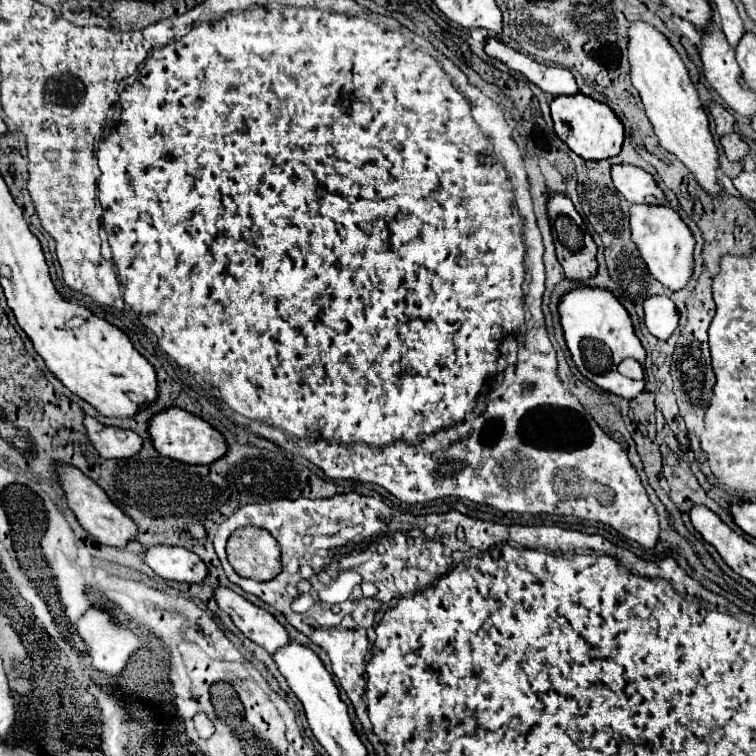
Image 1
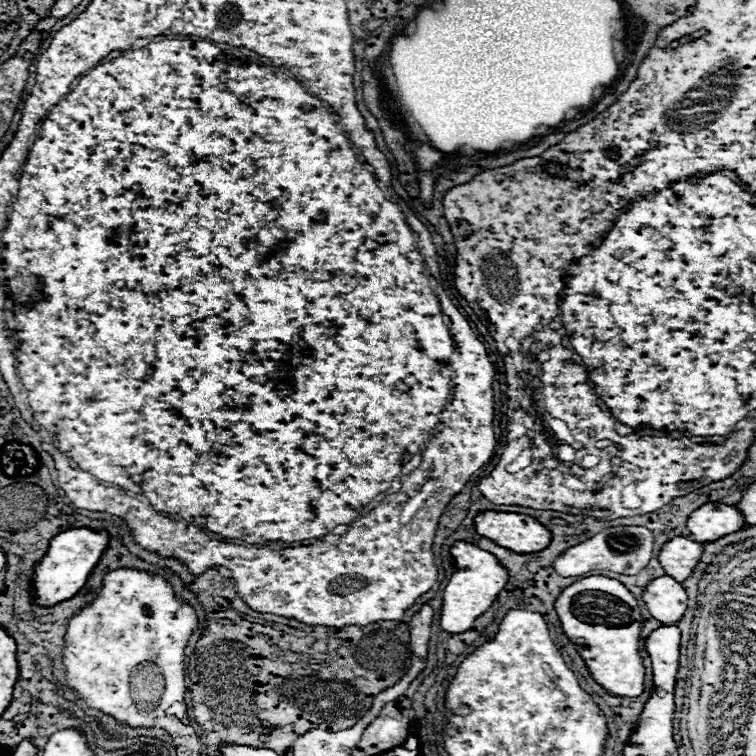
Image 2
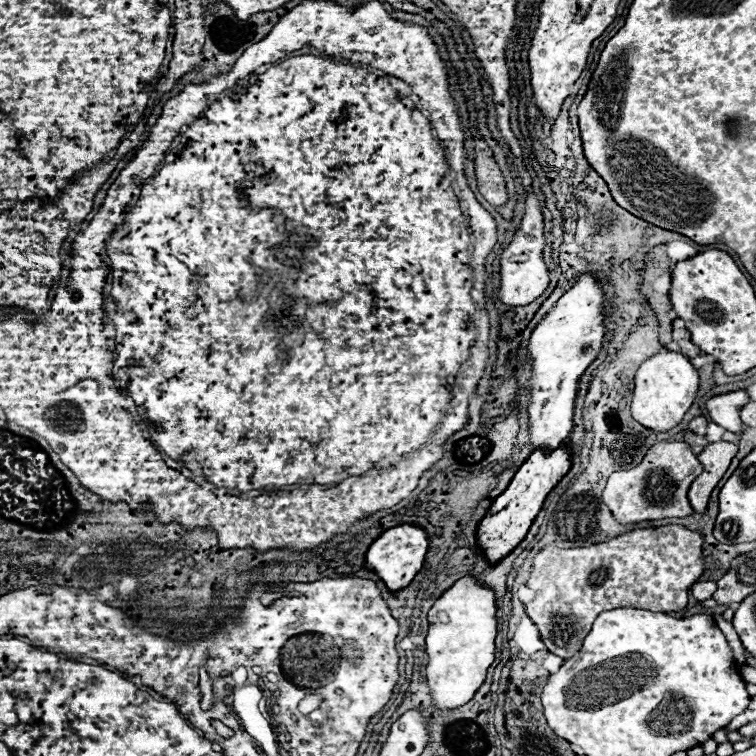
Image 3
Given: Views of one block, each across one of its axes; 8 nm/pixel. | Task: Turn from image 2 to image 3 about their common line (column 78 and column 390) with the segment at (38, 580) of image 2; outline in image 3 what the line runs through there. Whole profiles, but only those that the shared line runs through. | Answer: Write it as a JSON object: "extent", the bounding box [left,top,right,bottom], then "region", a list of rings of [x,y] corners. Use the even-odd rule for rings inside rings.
{"extent":[366,524,430,590],"region":[[[416,524],[394,526],[394,528],[388,528],[380,538],[372,542],[366,554],[366,566],[374,570],[390,590],[406,588],[412,582],[412,578],[422,570],[428,546],[430,546],[430,540],[422,526],[416,526]]]}

